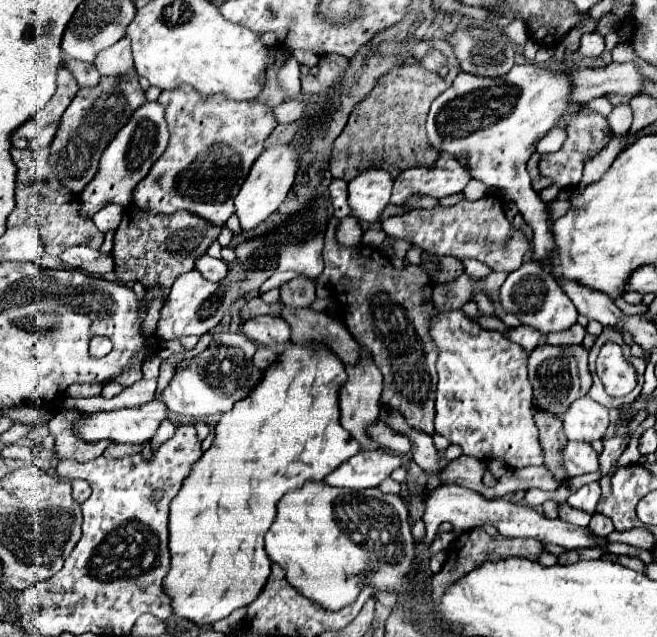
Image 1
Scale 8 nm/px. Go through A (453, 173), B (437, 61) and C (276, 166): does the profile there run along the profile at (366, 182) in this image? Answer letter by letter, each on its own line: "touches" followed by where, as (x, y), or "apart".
A: touches (390, 192)
B: apart
C: apart

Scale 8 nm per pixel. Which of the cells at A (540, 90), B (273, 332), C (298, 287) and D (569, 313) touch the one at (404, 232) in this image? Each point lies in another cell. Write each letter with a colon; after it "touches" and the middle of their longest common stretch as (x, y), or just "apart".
A: touches (500, 196)
B: apart
C: apart
D: touches (515, 269)

